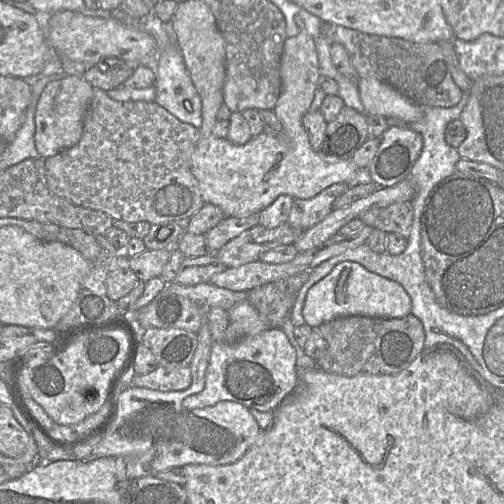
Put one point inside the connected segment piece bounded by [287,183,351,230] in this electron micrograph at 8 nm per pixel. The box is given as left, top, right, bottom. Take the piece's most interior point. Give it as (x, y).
(305, 213)

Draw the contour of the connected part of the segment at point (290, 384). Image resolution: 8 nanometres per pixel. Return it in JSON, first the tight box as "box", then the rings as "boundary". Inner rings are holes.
{"box":[182,328,297,412],"boundary":[[[268,328],[233,343],[213,342],[204,389],[186,397],[182,405],[187,409],[199,409],[213,406],[220,401],[233,401],[248,409],[273,412],[297,384],[295,349],[281,328]]]}

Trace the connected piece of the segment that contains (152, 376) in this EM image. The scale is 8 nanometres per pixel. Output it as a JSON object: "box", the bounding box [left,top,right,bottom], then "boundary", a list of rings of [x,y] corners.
{"box":[131,366,191,392],"boundary":[[[158,366],[148,374],[135,375],[131,385],[164,392],[185,390],[191,385],[190,367],[165,368]]]}

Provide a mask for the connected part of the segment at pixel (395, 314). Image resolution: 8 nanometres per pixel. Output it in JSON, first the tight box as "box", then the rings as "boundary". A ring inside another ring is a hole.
{"box":[302,261,411,328],"boundary":[[[344,261],[309,289],[302,315],[307,325],[317,328],[343,316],[402,318],[411,314],[411,310],[411,298],[398,282],[368,271],[357,262]]]}

